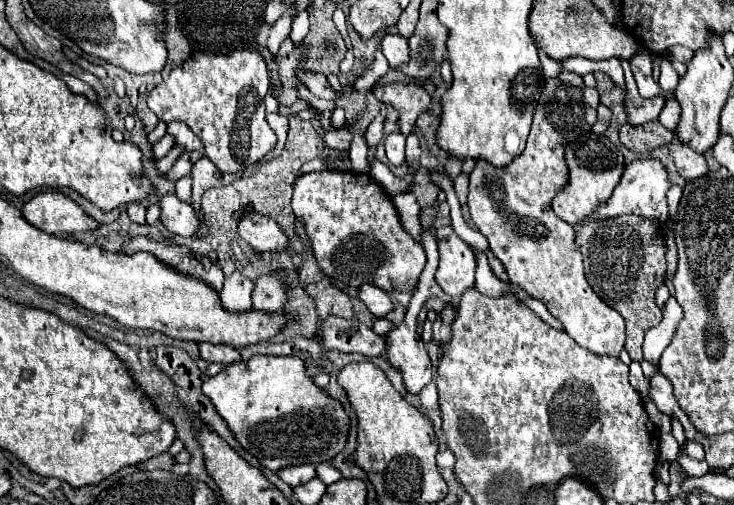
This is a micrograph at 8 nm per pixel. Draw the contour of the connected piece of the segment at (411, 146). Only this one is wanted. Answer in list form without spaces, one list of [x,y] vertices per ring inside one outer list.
[[[415,131],[407,135],[407,163],[413,165],[415,169],[419,167],[419,141]]]

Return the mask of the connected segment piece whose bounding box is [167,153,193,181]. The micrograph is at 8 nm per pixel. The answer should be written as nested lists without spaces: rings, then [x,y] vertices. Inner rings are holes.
[[[185,153],[185,155],[181,155],[181,157],[177,159],[177,163],[173,165],[173,169],[167,173],[167,177],[169,177],[171,181],[177,181],[177,179],[181,179],[181,177],[189,177],[191,167],[193,167],[193,163],[191,163],[191,159],[189,159],[189,153]]]

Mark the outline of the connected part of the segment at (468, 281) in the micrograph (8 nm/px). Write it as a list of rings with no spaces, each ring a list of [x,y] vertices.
[[[453,227],[437,229],[435,239],[439,243],[439,269],[435,279],[447,295],[459,299],[465,289],[475,285],[477,257],[473,249],[455,235]]]

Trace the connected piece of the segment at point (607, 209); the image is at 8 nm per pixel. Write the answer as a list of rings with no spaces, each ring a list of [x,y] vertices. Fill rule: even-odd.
[[[639,159],[633,161],[625,167],[625,173],[613,191],[611,199],[597,209],[593,219],[603,219],[603,217],[621,217],[621,215],[639,215],[645,219],[657,219],[657,221],[667,221],[667,191],[669,191],[669,171],[659,159]]]

